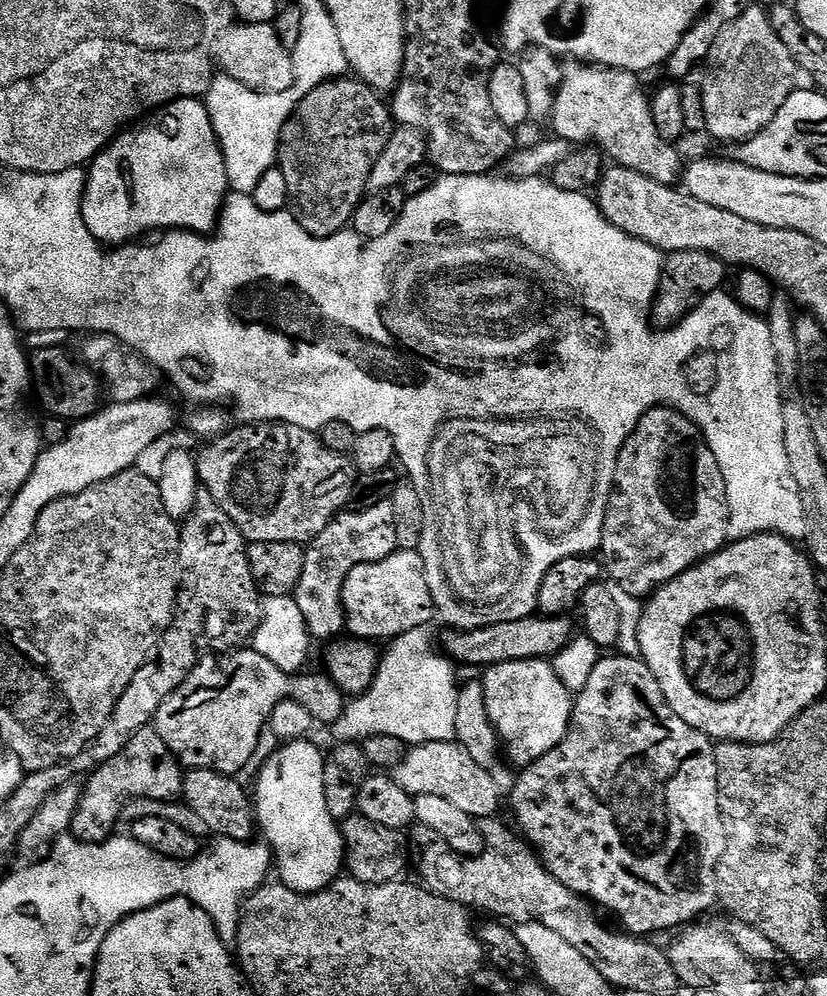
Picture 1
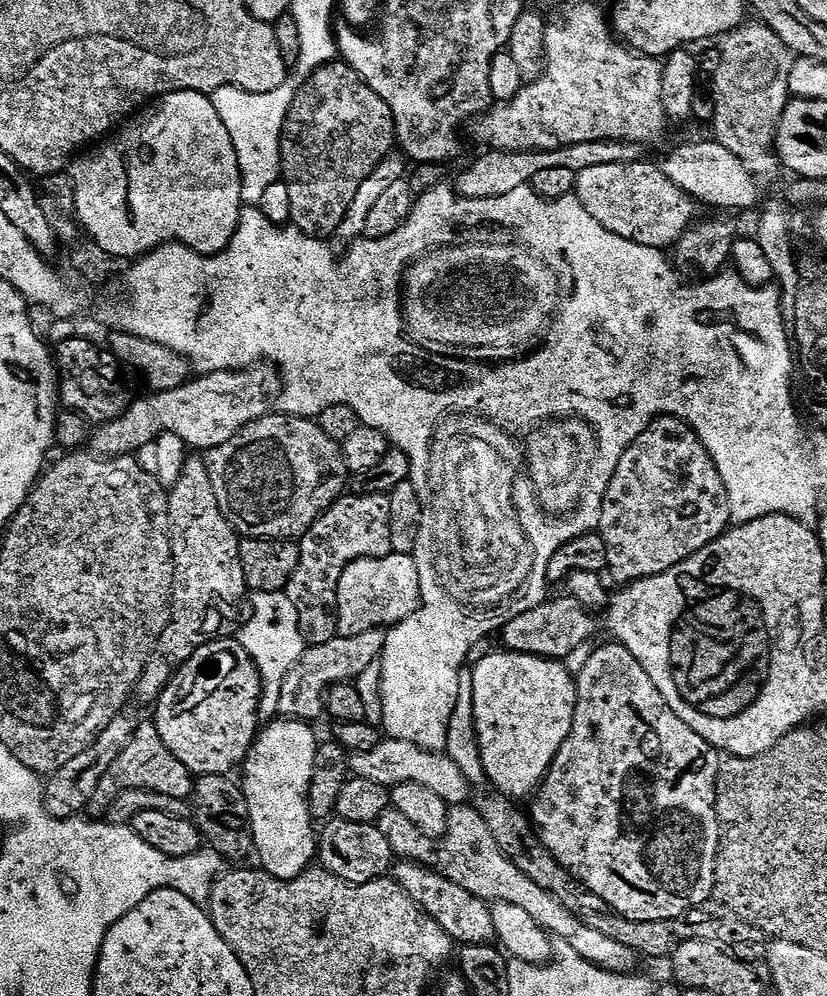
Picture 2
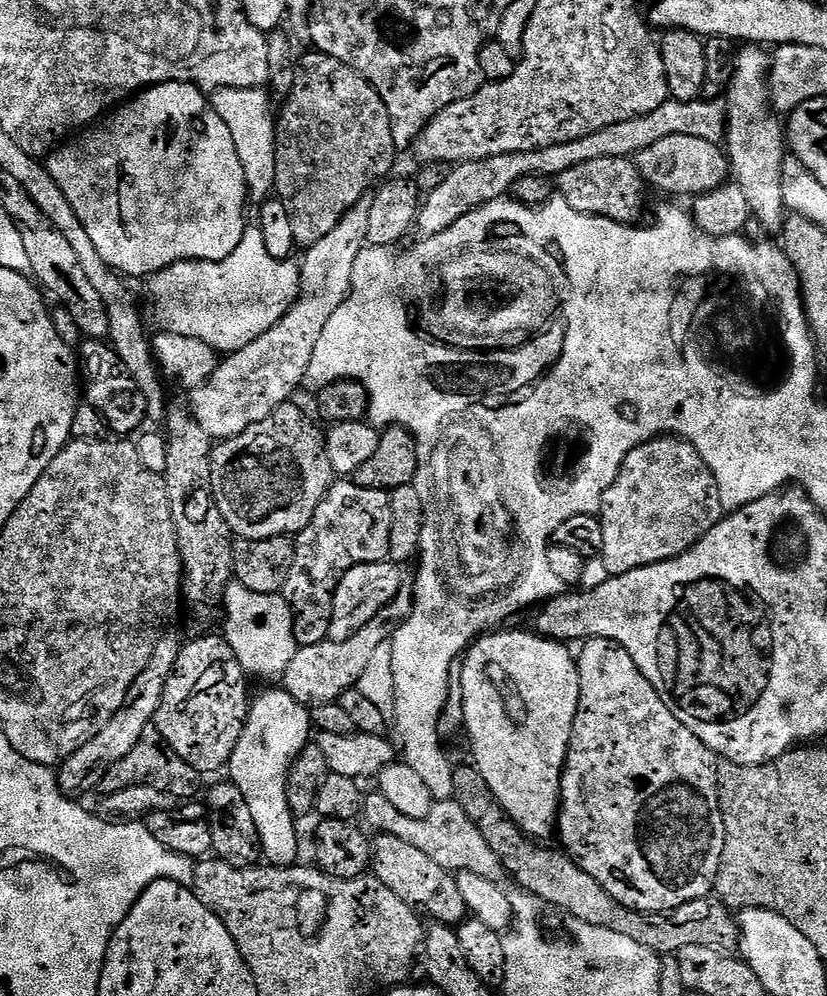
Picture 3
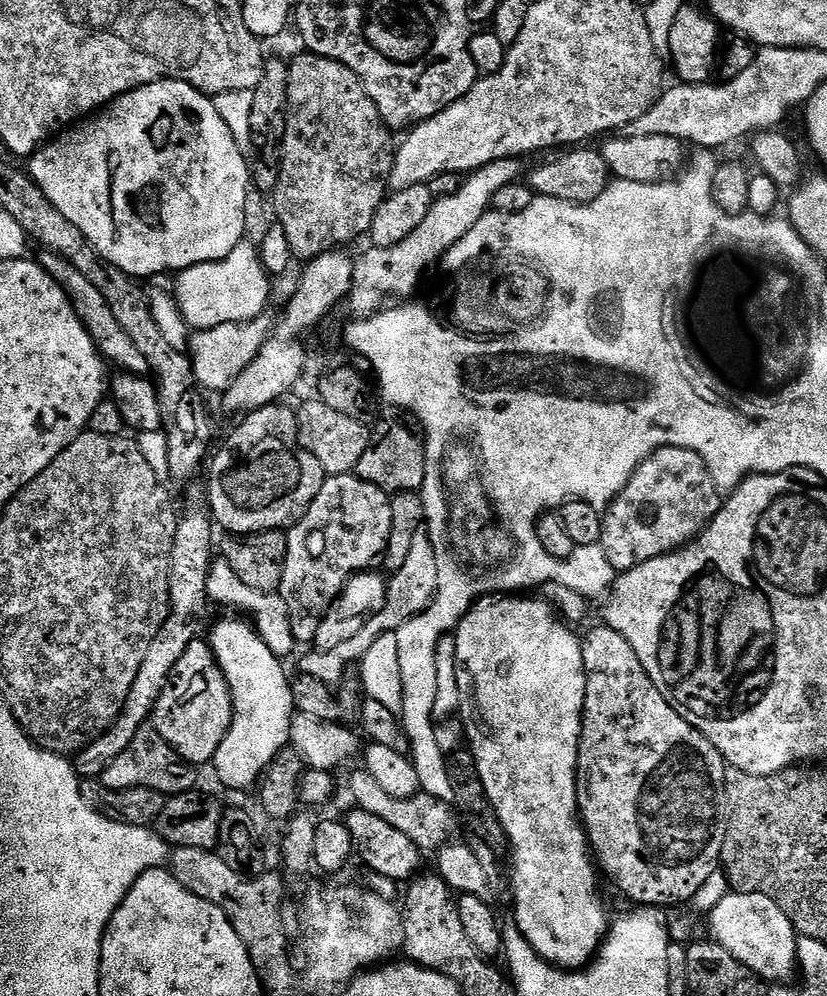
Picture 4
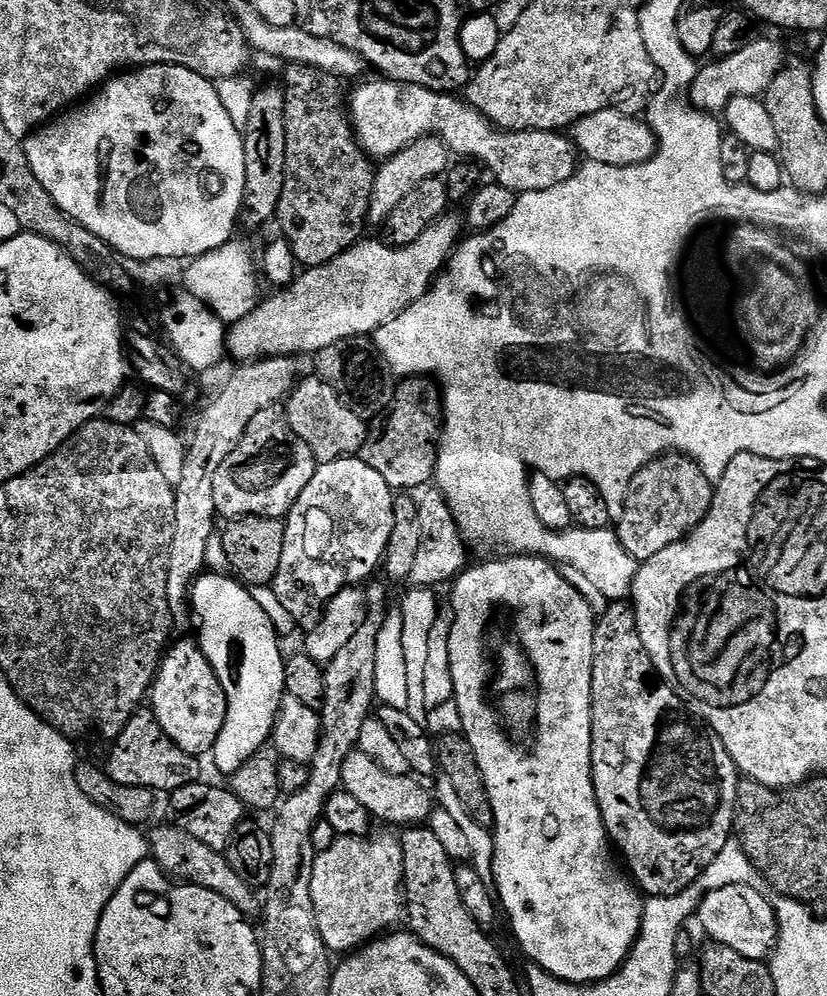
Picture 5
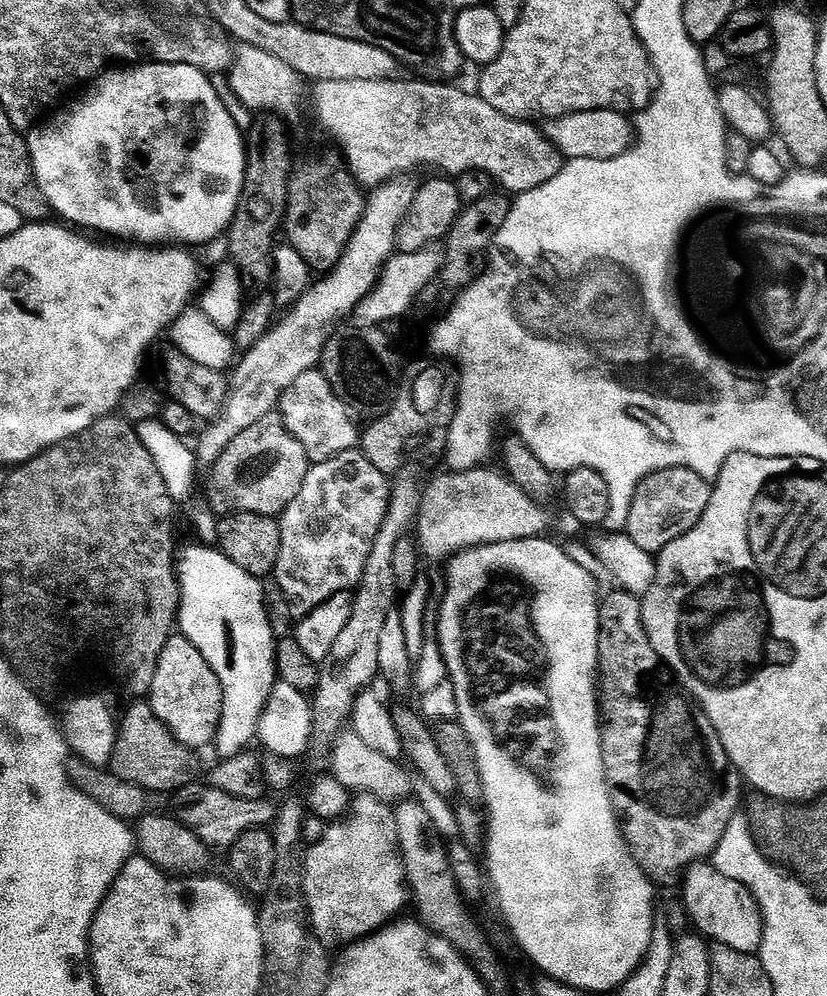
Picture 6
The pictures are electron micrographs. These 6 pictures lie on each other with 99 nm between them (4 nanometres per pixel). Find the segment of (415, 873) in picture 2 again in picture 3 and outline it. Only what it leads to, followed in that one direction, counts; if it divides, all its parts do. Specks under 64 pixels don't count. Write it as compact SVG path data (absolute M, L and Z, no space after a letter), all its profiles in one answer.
M377 835L372 840L370 872L378 878L378 882L382 882L382 886L386 886L386 890L394 890L394 894L398 894L402 902L406 902L427 919L429 916L429 921L459 926L469 915L466 902L462 902L462 894L458 891L455 875L438 866L438 862L431 860L424 851L402 842L402 838Z

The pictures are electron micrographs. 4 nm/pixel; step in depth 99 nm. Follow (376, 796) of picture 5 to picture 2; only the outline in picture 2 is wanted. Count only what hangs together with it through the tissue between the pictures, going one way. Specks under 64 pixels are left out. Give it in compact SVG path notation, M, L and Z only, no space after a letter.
M471 803L454 804L449 807L448 825L439 840L432 840L429 836L419 834L413 835L412 824L406 822L406 818L402 818L402 814L394 810L383 812L378 826L382 834L386 834L386 842L390 842L394 850L400 850L403 844L409 843L407 859L442 873L450 882L462 886L462 890L470 890L470 894L474 894L480 900L509 904L526 910L526 914L530 914L530 918L534 918L536 925L543 928L549 937L570 946L578 955L586 958L586 962L611 972L632 972L635 969L634 966L638 963L635 952L622 946L622 942L614 942L614 938L606 938L606 934L592 927L591 923L584 921L583 924L572 913L573 909L569 905L546 894L542 886L530 882L530 878L526 878L526 874L522 874L522 870L518 870L514 862L504 857L502 850L494 842L494 834L486 830L486 822L482 822L482 818Z

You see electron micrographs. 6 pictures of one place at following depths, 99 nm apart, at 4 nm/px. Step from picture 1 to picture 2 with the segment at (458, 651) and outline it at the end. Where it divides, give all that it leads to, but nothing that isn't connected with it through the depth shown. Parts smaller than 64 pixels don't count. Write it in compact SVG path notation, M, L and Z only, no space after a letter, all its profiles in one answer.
M567 594L556 596L553 600L548 599L544 598L540 603L533 604L531 608L518 614L518 618L507 618L502 628L503 647L507 651L564 662L570 654L574 654L574 650L589 643L588 639L596 632L596 624L592 621L593 613Z

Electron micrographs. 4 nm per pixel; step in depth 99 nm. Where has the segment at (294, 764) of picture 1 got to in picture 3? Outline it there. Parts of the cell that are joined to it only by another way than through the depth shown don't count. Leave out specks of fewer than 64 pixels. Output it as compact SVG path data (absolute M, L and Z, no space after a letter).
M283 687L269 688L272 688L269 692L251 701L242 738L238 738L238 746L234 746L234 754L228 759L226 772L232 775L229 776L231 783L242 790L246 806L250 806L254 826L258 826L263 859L272 866L292 866L297 863L300 840L296 837L298 820L290 810L286 786L292 764L313 739L314 729L311 711L305 705L290 698Z

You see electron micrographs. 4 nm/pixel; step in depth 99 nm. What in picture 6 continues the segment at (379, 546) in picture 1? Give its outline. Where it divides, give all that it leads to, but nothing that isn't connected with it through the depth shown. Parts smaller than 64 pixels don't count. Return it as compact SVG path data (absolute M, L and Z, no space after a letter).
M359 450L344 452L340 456L330 458L321 464L312 464L306 474L306 482L302 482L302 490L298 490L298 494L294 498L294 502L290 502L290 506L279 517L280 533L282 534L282 546L278 550L278 562L274 573L274 581L303 610L311 610L322 606L330 598L334 598L343 592L351 593L359 584L362 574L366 570L366 558L370 558L370 550L374 546L374 538L378 538L378 530L382 530L382 522L388 513L388 503L392 497L392 484L389 477L382 474L382 470L378 470L378 466L371 464L364 453Z

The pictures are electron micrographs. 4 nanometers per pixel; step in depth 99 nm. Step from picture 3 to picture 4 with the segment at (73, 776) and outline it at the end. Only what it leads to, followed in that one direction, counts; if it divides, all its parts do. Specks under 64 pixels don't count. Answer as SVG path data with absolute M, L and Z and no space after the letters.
M207 507L192 508L181 515L176 522L176 533L170 550L170 606L166 622L162 622L162 630L150 642L146 655L142 658L142 667L138 670L138 678L134 678L134 686L130 686L130 694L126 694L126 702L118 714L118 718L102 735L90 744L84 745L83 752L75 757L76 775L81 778L98 778L134 742L134 734L142 730L152 720L152 712L156 708L158 698L162 698L162 690L166 690L166 682L178 666L178 658L186 654L190 642L201 639L200 627L208 616L210 599L207 592L207 578L214 561L212 554L212 528L214 521Z

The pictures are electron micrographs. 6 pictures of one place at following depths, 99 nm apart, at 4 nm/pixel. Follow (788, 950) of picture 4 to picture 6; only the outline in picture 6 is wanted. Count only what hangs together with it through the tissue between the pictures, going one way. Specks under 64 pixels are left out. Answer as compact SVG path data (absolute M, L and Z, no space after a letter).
M697 861L685 869L684 897L682 903L686 907L689 919L702 936L709 941L730 946L730 950L742 950L753 954L761 951L766 940L764 919L760 917L760 907L756 900L742 886L742 882L734 882L734 878L726 878L716 869L715 863Z

